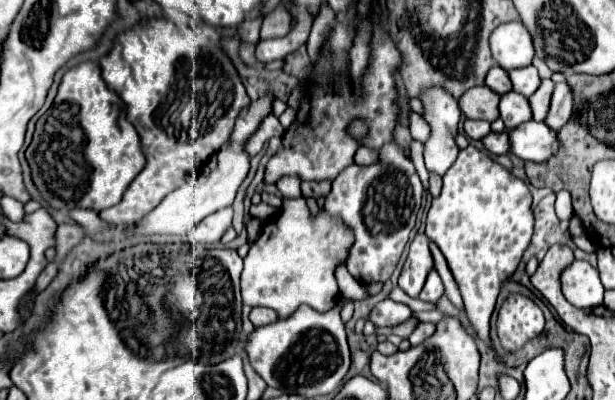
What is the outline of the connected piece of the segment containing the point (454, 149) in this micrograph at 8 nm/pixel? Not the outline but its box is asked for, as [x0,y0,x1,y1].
[419,86,461,176]

